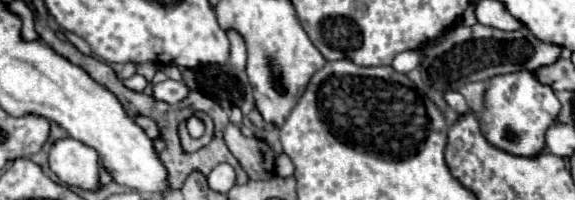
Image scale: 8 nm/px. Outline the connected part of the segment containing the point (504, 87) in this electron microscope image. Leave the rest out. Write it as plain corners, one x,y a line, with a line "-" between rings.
515,72
505,76
495,76
489,82
485,94
485,112
481,116
481,132
485,138
515,156
535,156
543,148
543,134
559,114
559,100
549,86
543,86
535,80
531,72

